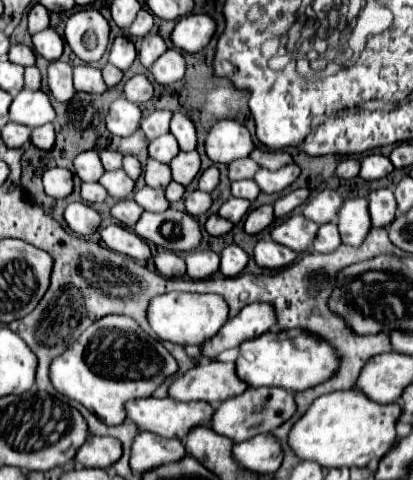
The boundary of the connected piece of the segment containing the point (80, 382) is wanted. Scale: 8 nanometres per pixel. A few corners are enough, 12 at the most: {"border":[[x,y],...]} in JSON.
{"border":[[130,316],[96,320],[50,366],[108,426],[178,362]]}

